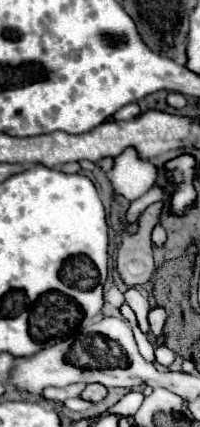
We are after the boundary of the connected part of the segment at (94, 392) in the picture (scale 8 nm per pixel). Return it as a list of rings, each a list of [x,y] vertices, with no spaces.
[[[100,383],[86,385],[86,389],[82,391],[82,399],[88,399],[88,401],[102,401],[106,395],[108,395],[108,389]]]

